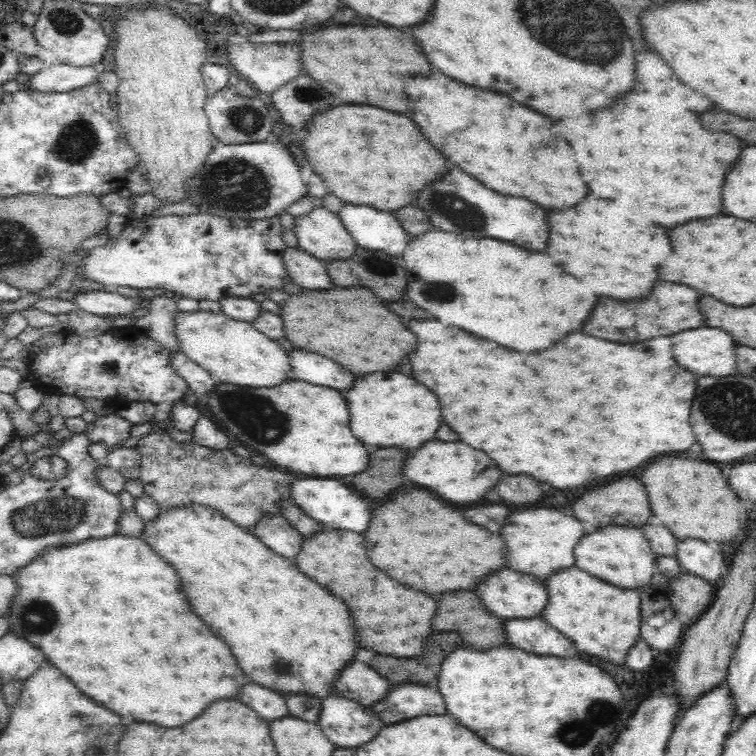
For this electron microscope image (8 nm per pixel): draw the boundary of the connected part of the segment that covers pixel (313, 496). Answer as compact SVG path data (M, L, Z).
M304 478L289 484L291 503L300 508L306 516L328 529L362 532L370 518L368 506L348 488L332 478Z

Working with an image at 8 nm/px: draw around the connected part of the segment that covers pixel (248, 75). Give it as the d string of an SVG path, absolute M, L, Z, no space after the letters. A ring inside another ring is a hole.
M293 43L279 44L226 44L224 54L228 61L229 68L234 68L239 74L240 79L248 81L249 85L257 93L274 93L276 88L280 88L294 80L298 74L302 74L300 59L298 59L298 45Z

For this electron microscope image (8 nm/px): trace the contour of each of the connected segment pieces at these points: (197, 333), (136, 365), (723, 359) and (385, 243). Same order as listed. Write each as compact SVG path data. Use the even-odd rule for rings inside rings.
M202 309L176 310L173 321L173 335L178 350L201 366L214 382L269 387L288 379L287 352L276 341L258 332L249 322L230 318L222 312L213 313Z
M69 329L42 334L29 344L27 364L32 368L30 381L37 385L44 395L67 394L76 395L81 399L97 398L107 402L114 398L122 398L129 401L148 401L155 405L158 402L173 404L183 400L187 384L169 365L168 350L145 334L140 335L138 340L130 339L128 334L126 336L128 338L122 338L122 332L106 332L87 337Z
M716 328L684 330L670 336L672 358L694 376L718 377L734 372L734 346L728 334Z
M343 203L336 215L358 247L381 250L395 257L401 256L401 250L406 248L409 236L392 212Z

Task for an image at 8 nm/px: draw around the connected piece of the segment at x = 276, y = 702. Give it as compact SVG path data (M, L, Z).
M244 684L236 696L242 704L250 706L258 712L260 718L274 720L289 715L285 705L284 695L269 688L260 688L258 684Z

